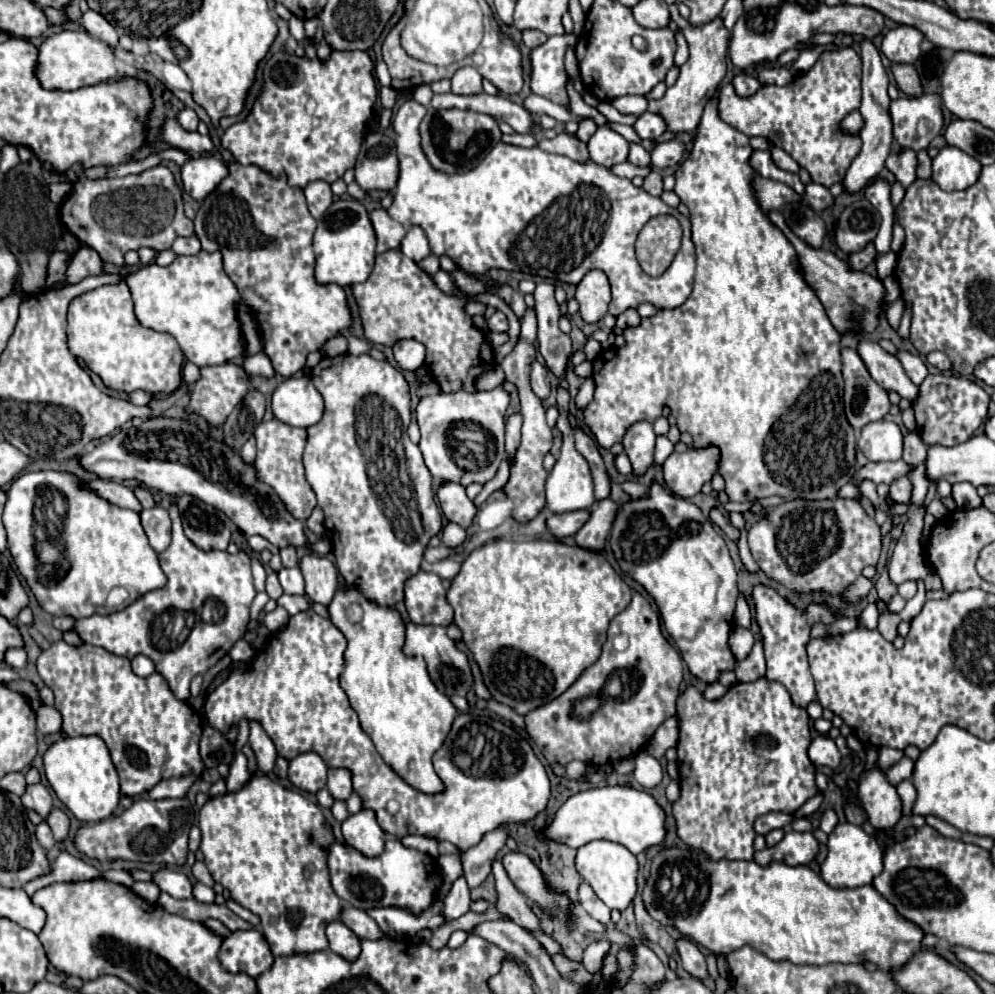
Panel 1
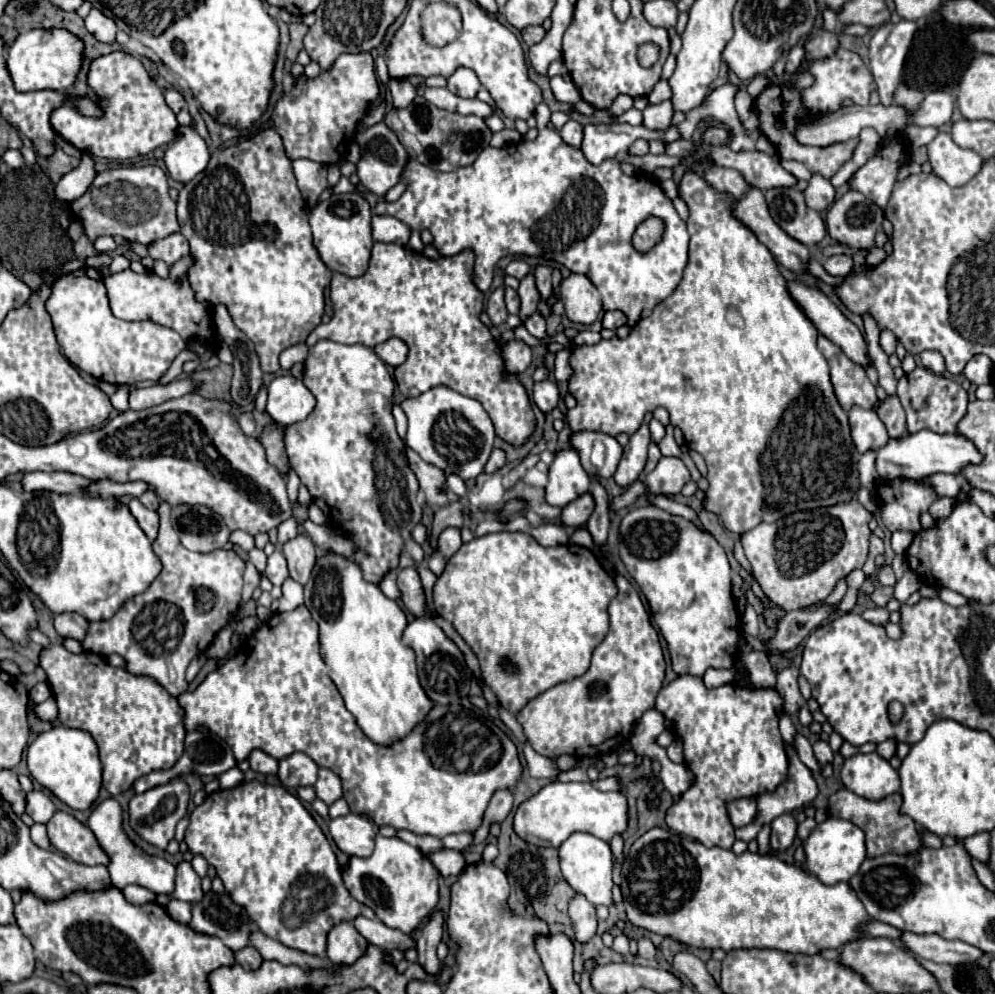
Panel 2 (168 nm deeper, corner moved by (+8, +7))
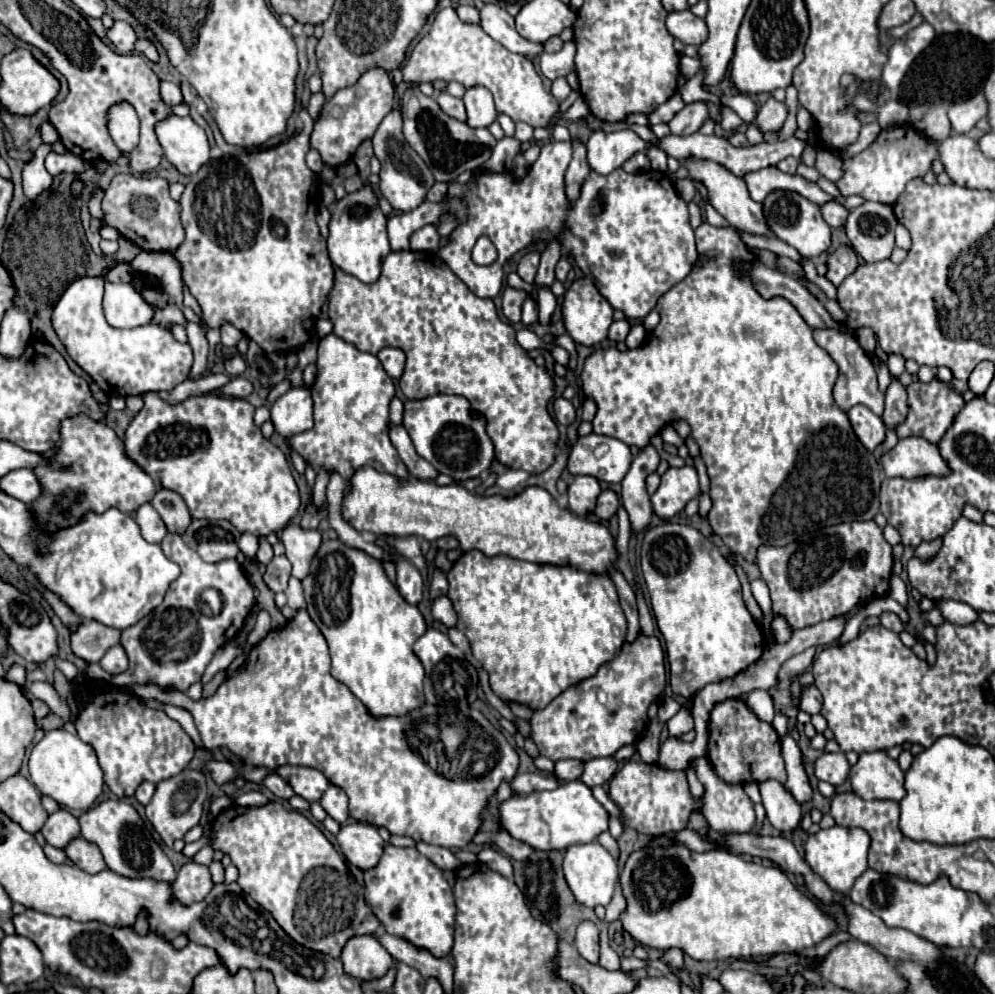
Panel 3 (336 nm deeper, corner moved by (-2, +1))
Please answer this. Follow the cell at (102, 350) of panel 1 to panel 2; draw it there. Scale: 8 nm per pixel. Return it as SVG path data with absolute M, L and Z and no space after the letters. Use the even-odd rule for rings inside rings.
M82 267L66 273L52 285L52 295L46 301L52 317L56 339L70 363L96 379L114 385L134 385L142 381L158 381L176 355L186 347L182 337L152 321L122 321L110 311L110 301L104 287L104 277L94 267Z

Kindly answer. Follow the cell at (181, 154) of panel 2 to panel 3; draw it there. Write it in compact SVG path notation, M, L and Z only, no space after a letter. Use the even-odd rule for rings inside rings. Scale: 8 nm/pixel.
M168 115L164 121L156 123L154 131L166 159L182 175L194 175L210 159L206 133L192 121L192 117Z

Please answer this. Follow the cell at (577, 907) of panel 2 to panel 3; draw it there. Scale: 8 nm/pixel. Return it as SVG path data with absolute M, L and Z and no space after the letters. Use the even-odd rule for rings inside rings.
M584 921L578 925L576 931L576 941L574 941L578 953L590 961L590 963L598 963L598 929L594 923Z

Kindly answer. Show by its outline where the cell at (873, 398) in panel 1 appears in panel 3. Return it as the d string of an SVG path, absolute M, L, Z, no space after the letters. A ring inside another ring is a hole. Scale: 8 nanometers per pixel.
M814 329L814 341L828 351L828 355L836 361L840 375L834 385L834 401L842 411L848 411L854 405L866 405L870 411L876 415L882 415L884 411L884 393L878 389L876 381L876 371L870 361L870 357L864 353L864 349L858 345L854 333L850 329L840 331L840 329Z

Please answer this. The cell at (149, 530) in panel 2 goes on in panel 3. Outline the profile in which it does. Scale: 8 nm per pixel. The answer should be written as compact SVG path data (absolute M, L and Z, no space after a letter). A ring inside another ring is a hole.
M144 503L136 511L136 523L138 523L140 531L142 531L142 537L146 541L150 541L150 543L160 543L164 539L164 535L168 533L164 521L160 519L158 511L150 503Z

